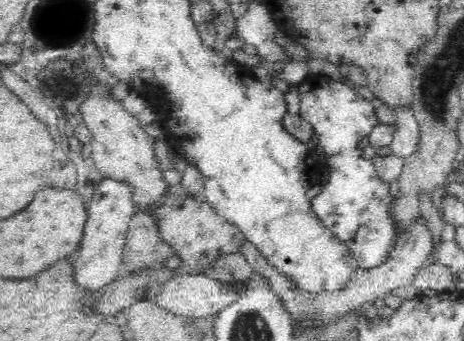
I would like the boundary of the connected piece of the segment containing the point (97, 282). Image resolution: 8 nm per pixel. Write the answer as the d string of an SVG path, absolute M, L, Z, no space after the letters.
M105 179L97 187L87 205L89 219L85 229L83 246L79 250L79 259L73 263L73 277L79 287L85 287L95 293L102 287L121 276L120 264L126 245L128 223L134 211L131 205L131 188L123 182Z

